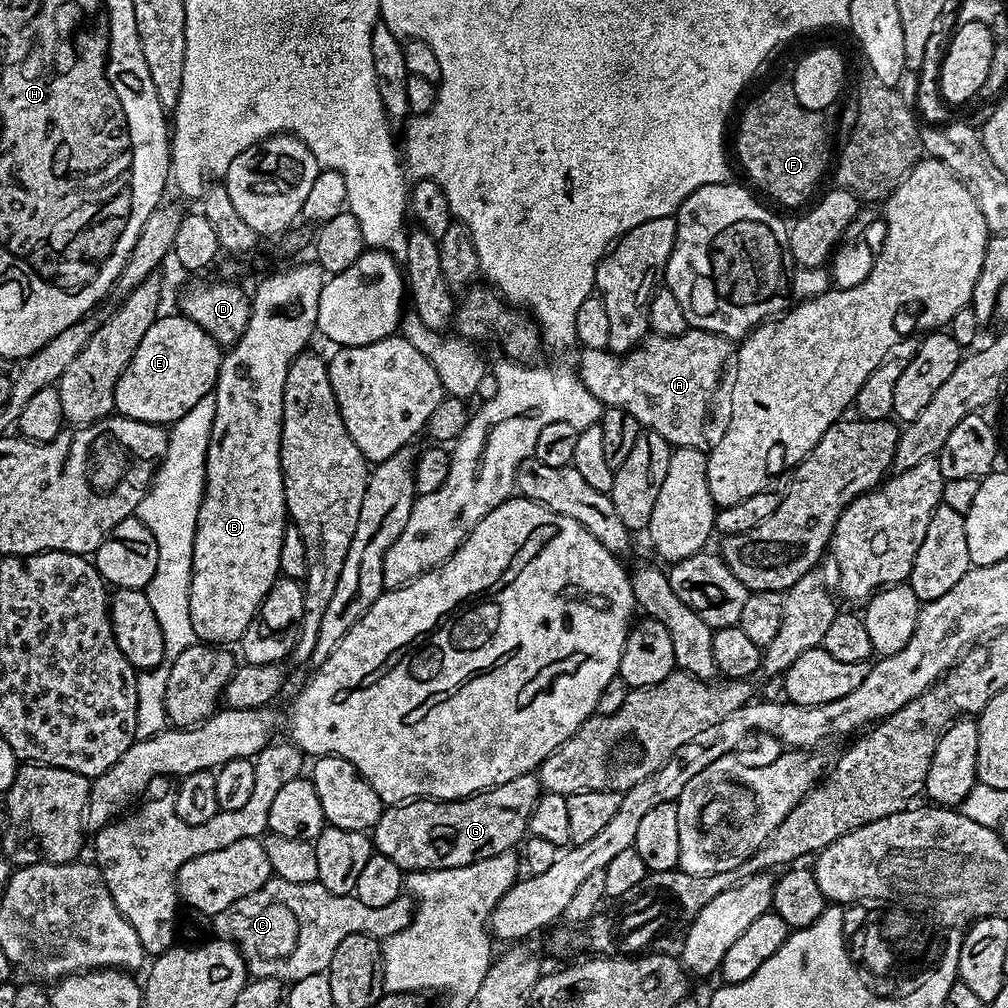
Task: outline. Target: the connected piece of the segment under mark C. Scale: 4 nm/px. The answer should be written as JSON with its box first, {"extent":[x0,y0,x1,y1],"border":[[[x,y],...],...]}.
{"extent":[214,878,414,982],"border":[[[275,878],[267,880],[254,894],[246,898],[238,898],[234,906],[226,906],[214,917],[214,924],[221,937],[232,941],[244,955],[244,964],[256,978],[274,978],[281,982],[295,982],[302,978],[310,978],[310,974],[327,973],[330,958],[334,958],[334,950],[342,942],[342,938],[350,938],[350,934],[366,934],[383,942],[388,936],[406,930],[414,915],[414,900],[411,895],[402,894],[394,898],[386,906],[366,906],[356,895],[343,896],[330,894],[326,886],[321,884],[303,884],[302,882],[286,882]]]}

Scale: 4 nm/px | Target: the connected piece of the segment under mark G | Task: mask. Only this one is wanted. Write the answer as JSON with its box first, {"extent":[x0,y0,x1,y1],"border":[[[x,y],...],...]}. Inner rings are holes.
{"extent":[370,772,542,874],"border":[[[527,772],[518,778],[510,778],[510,782],[498,784],[487,792],[478,792],[475,796],[466,796],[462,800],[421,798],[385,807],[370,835],[375,851],[390,858],[390,862],[396,863],[405,874],[470,866],[474,862],[500,856],[503,852],[511,852],[517,847],[516,843],[519,845],[525,839],[530,814],[540,795],[542,789],[539,775]]]}

